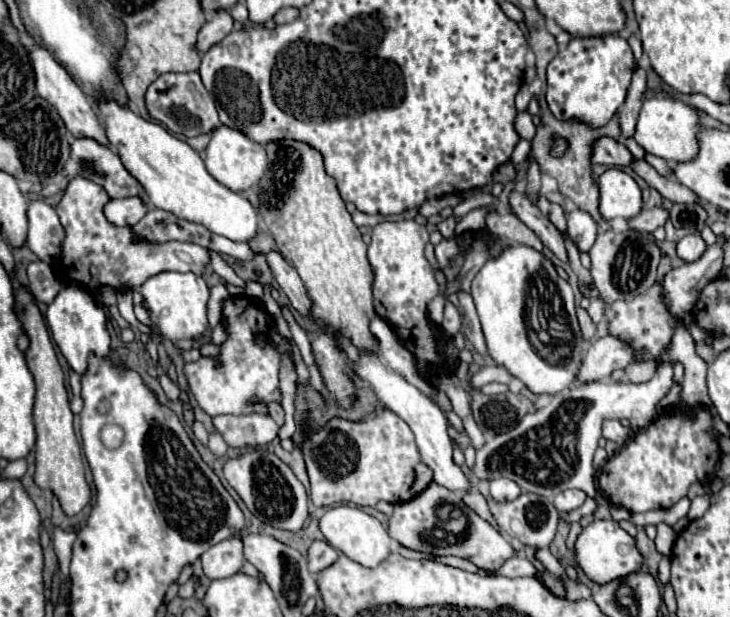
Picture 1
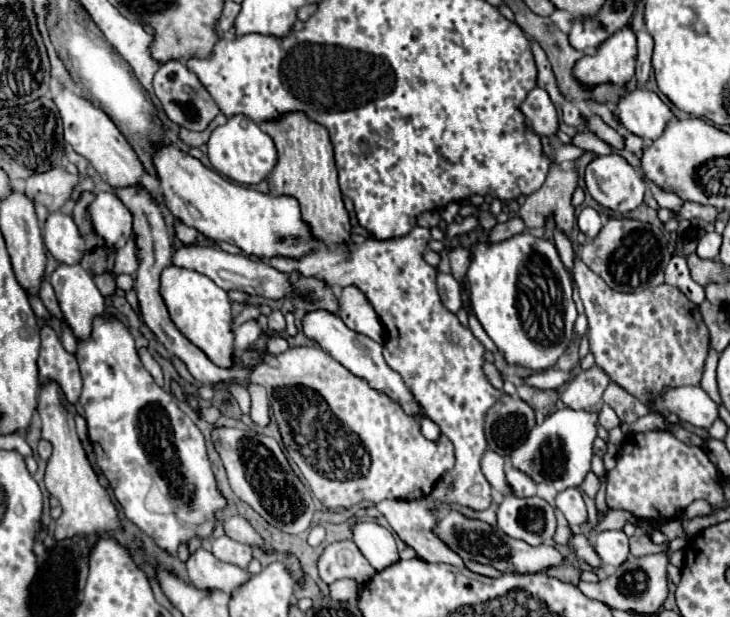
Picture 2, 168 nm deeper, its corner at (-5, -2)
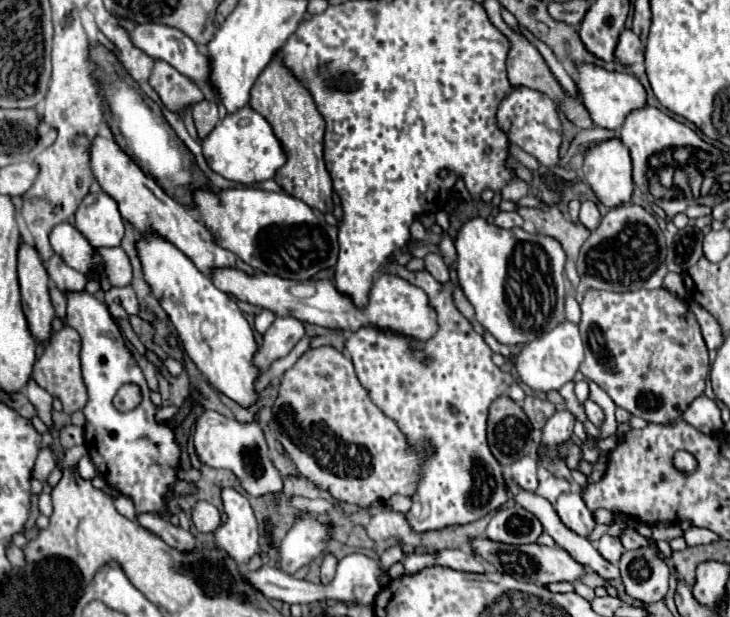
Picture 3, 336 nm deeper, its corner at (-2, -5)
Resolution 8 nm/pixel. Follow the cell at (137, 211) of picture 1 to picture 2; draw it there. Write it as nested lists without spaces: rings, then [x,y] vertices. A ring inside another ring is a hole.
[[[97,191],[87,207],[91,227],[107,247],[121,249],[133,235],[131,213],[113,191]]]

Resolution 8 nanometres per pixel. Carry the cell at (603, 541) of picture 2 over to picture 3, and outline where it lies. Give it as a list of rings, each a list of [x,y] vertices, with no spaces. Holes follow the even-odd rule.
[[[604,534],[600,540],[598,540],[598,552],[612,564],[618,564],[622,552],[624,552],[624,546],[620,542],[620,538],[614,538],[610,534]]]

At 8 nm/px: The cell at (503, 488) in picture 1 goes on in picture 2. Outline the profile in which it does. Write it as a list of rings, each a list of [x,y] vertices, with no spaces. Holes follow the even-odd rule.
[[[511,465],[505,467],[505,475],[507,475],[507,481],[509,481],[515,497],[533,497],[535,495],[537,485],[529,475],[523,475],[523,471],[515,471],[515,467],[511,467]]]

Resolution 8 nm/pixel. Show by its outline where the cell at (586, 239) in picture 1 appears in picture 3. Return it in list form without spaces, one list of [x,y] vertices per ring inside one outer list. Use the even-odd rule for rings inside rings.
[[[582,202],[582,206],[580,206],[580,224],[586,226],[590,232],[596,230],[596,226],[600,224],[600,212],[598,212],[594,202]]]

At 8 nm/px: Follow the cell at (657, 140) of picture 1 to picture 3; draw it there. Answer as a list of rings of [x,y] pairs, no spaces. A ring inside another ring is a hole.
[[[582,64],[576,66],[578,72],[578,90],[580,90],[580,100],[584,102],[584,106],[588,108],[592,120],[606,128],[606,130],[620,130],[624,120],[628,118],[630,112],[634,110],[642,110],[646,108],[646,90],[644,86],[622,72],[608,72],[600,66],[592,66],[592,64]]]

